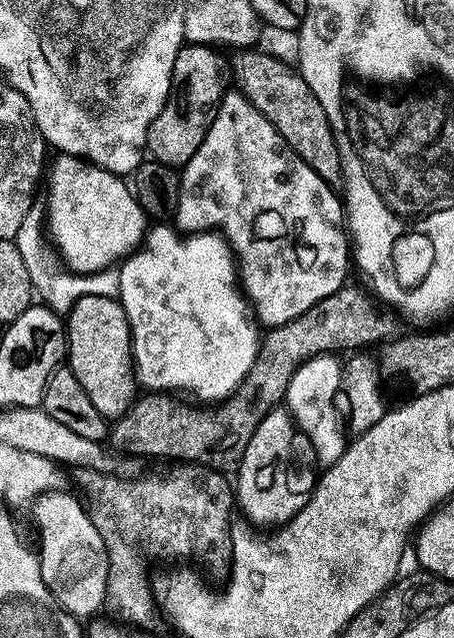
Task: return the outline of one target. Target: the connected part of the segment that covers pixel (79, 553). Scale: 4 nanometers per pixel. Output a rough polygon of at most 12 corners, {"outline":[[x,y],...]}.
{"outline":[[33,506],[43,579],[68,614],[106,607],[111,561],[88,507]]}

